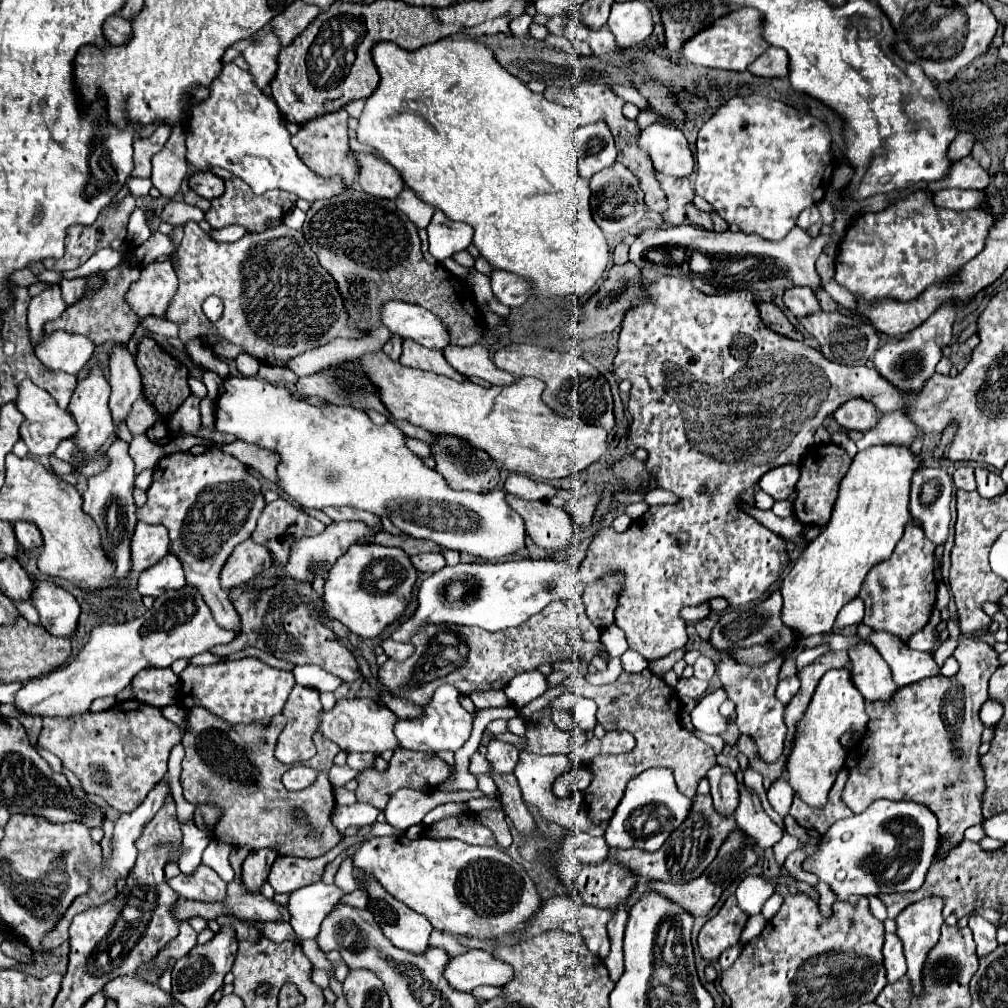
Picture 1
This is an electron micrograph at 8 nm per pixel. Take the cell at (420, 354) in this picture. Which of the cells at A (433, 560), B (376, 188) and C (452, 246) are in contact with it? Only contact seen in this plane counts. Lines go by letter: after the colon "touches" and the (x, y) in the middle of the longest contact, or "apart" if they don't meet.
A: apart
B: apart
C: apart

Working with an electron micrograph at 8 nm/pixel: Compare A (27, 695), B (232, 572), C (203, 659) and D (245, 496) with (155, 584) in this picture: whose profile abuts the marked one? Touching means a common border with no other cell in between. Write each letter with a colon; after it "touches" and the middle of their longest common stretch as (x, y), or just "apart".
A: touches (170, 589)
B: apart
C: apart
D: touches (181, 565)

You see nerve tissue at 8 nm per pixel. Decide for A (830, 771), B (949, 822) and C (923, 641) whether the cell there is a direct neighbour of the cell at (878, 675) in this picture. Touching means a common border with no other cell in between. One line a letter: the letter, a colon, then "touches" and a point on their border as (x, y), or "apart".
A: touches (855, 685)
B: touches (883, 701)
C: apart

